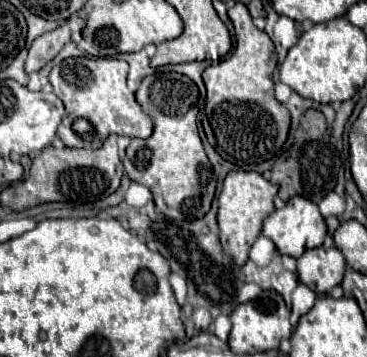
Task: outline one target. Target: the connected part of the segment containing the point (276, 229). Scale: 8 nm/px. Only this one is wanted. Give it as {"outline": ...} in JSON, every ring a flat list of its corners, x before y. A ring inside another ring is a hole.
{"outline":[[295,196,291,198,281,210,275,210,273,214,269,214,263,222,263,234,269,236,269,240,273,240,273,244,277,244,279,254,287,254,293,258,299,258,305,250,309,248,317,248,323,244,323,238,327,234,327,226,323,216,319,214,317,204,313,204,307,198]]}

